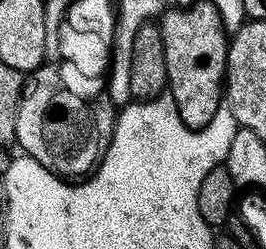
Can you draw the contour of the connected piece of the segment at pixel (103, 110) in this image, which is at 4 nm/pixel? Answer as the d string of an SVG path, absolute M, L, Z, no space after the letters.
M59 70L59 74L55 74L55 98L51 98L51 102L43 102L43 98L35 94L35 86L39 86L39 82L27 74L17 108L17 146L24 150L27 158L37 160L49 173L58 174L64 180L79 180L90 175L103 159L111 137L117 132L115 110L107 99L105 82L63 82L63 70Z

